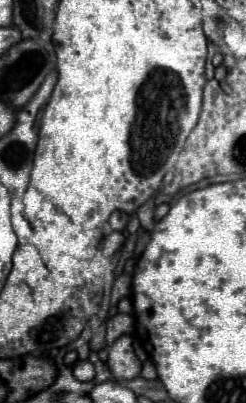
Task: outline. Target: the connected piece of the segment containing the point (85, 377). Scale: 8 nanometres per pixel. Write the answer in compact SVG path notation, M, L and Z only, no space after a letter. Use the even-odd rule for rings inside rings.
M88 360L78 362L76 368L74 368L74 376L76 376L78 380L82 380L82 382L88 382L88 380L94 378L94 366L92 366Z

